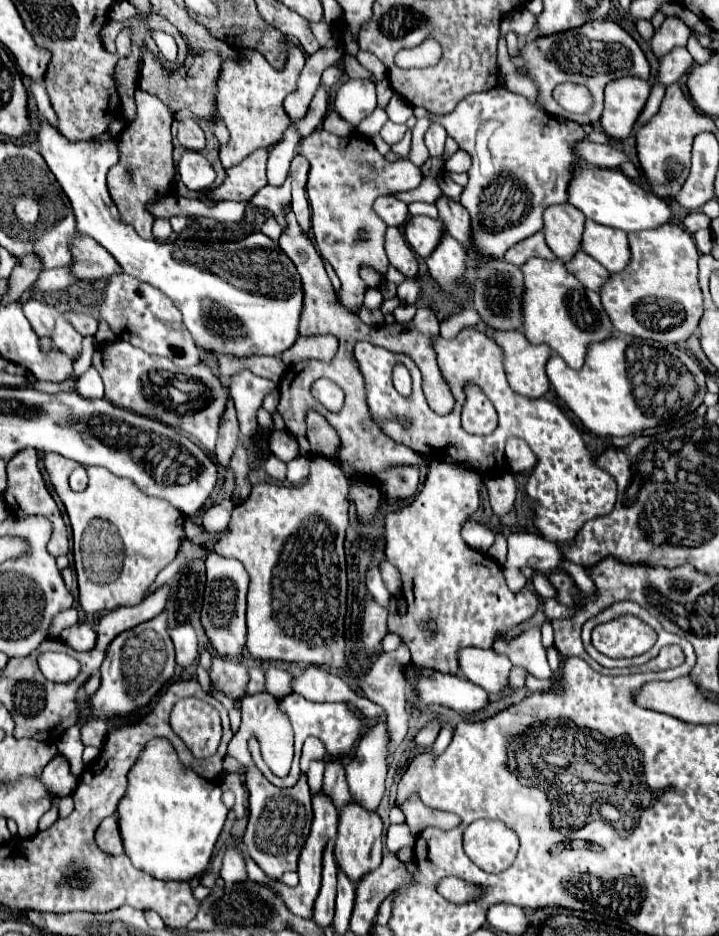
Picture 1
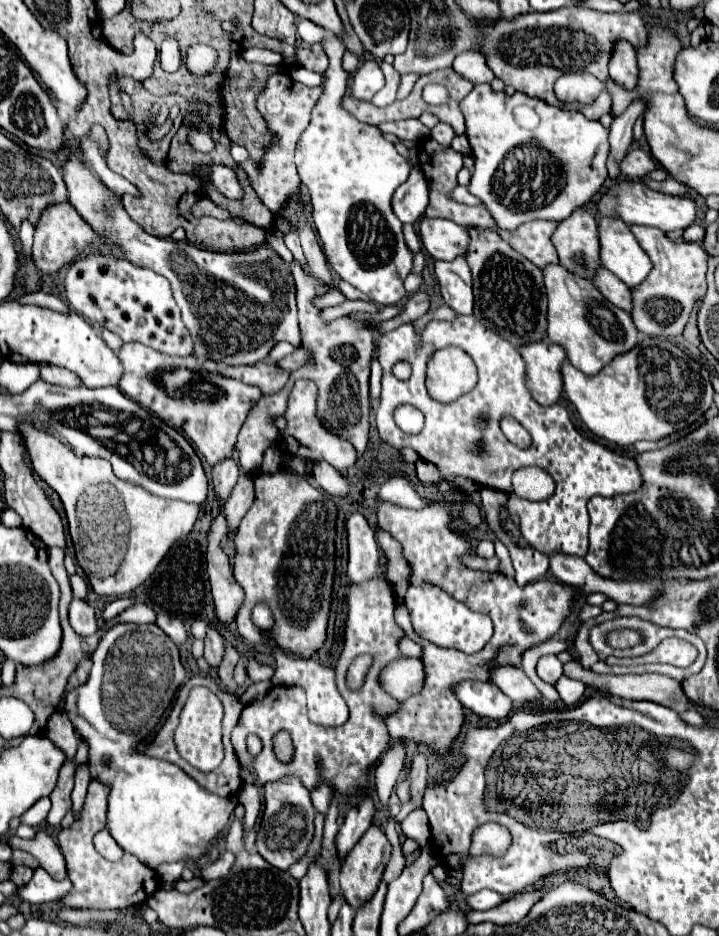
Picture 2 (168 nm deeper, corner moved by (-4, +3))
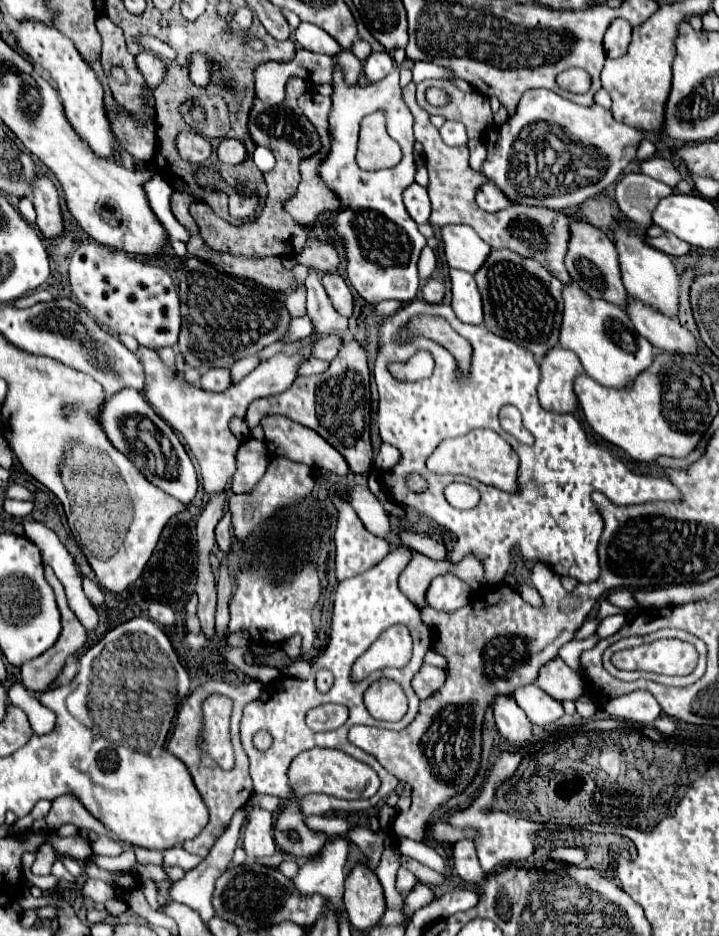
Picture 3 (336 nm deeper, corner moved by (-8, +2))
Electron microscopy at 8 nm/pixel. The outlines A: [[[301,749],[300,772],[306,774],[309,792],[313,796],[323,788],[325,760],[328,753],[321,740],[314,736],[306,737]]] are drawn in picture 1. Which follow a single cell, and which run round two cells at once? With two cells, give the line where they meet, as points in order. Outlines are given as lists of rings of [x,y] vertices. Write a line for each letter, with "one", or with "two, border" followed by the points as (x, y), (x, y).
A: two, border (324, 760), (314, 758), (309, 763), (306, 773)

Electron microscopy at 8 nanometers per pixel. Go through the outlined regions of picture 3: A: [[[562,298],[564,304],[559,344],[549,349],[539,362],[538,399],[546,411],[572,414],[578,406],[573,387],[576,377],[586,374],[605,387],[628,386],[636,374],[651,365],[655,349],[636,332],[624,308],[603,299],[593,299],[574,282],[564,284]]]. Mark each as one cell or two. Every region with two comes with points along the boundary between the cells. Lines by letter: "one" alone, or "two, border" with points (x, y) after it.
A: two, border (559, 344), (570, 350), (577, 357), (584, 373)

